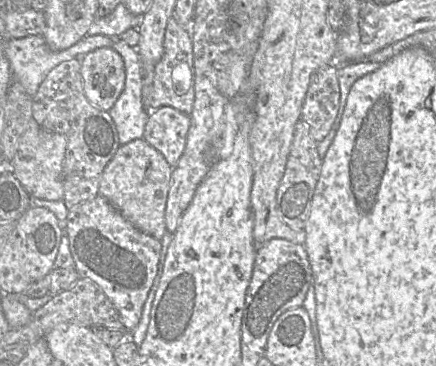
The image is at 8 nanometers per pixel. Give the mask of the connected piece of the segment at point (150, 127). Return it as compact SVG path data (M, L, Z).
M170 106L147 111L143 139L175 168L186 146L190 116Z

